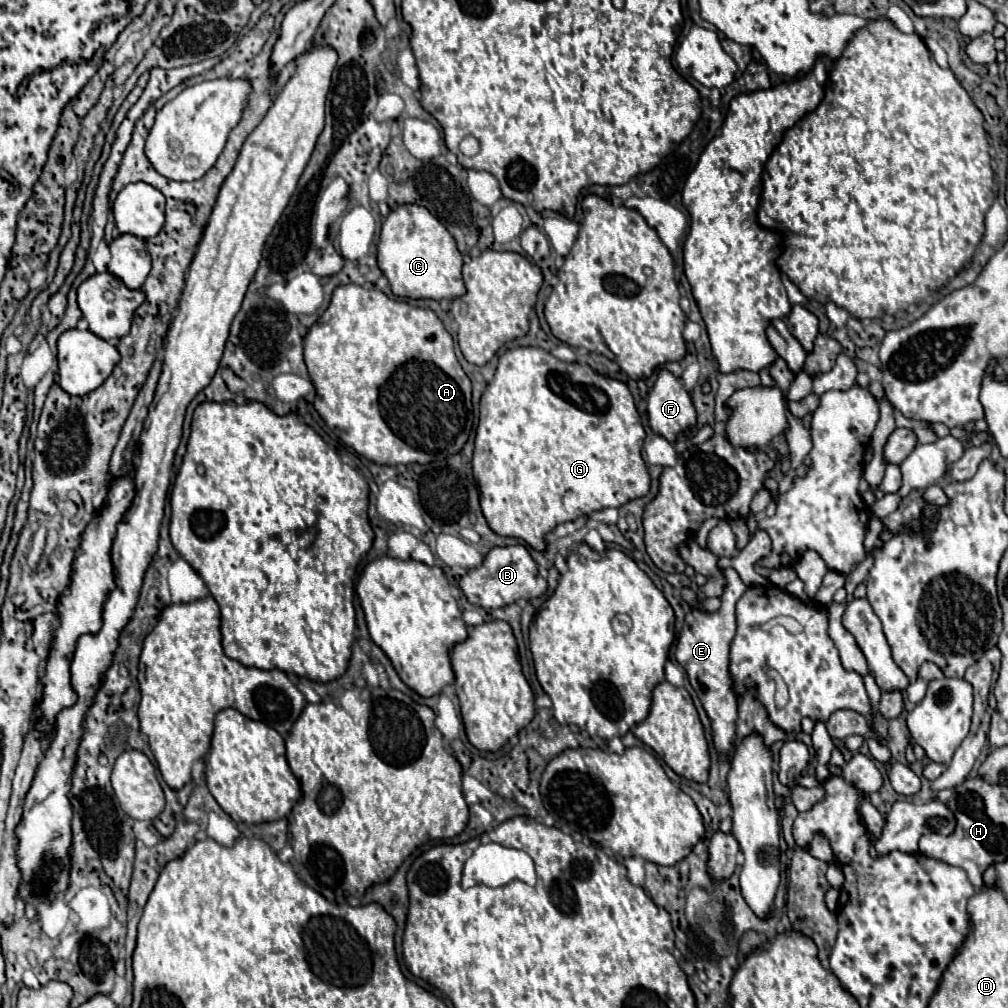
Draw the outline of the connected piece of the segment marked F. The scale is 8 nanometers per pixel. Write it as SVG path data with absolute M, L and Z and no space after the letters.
M667 369L659 371L657 381L649 391L647 415L651 429L671 443L681 431L695 427L697 423L691 395L685 391L683 383Z

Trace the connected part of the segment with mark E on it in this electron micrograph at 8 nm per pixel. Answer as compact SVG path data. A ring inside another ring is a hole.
M733 567L725 569L727 585L725 593L721 595L721 607L715 613L705 613L693 609L685 615L685 625L677 641L675 659L689 675L693 689L697 691L713 727L713 741L719 753L727 753L735 741L735 727L737 727L737 693L729 673L729 647L735 637L735 603L745 593L745 583L739 579Z

